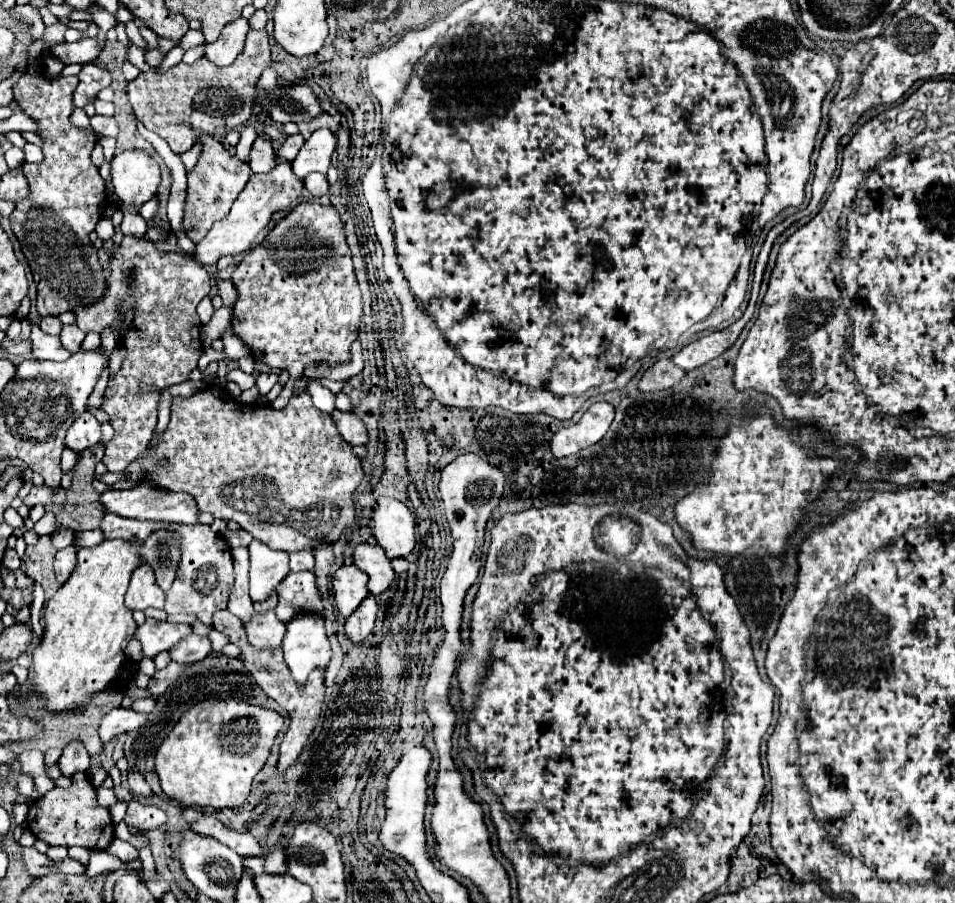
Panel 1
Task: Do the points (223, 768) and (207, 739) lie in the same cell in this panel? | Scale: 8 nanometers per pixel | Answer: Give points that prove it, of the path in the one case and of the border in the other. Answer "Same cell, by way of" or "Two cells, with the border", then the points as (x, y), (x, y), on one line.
Same cell, by way of (207, 757)

